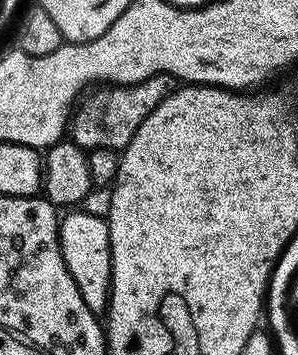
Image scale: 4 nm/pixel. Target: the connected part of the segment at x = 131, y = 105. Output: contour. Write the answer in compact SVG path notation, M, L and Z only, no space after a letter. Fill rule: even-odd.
M159 72L157 75L139 82L137 90L131 90L131 92L119 94L111 86L109 96L99 95L99 98L91 98L91 102L87 102L87 106L83 106L83 110L75 110L78 112L79 118L71 118L75 122L75 128L67 128L68 135L74 144L78 144L79 147L86 150L90 148L123 150L131 142L131 138L135 138L135 130L139 130L143 118L147 118L147 114L151 114L151 110L155 110L155 106L159 106L159 102L163 102L163 98L167 98L174 88L175 81L166 72ZM97 118L103 120L109 128L97 128Z

